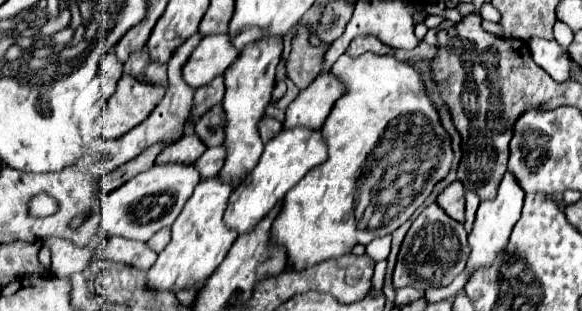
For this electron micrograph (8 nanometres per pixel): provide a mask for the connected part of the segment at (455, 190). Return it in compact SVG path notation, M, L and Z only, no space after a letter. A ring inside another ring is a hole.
M451 182L439 196L437 196L437 204L457 222L463 222L465 216L463 216L463 210L465 210L465 188L461 182Z

